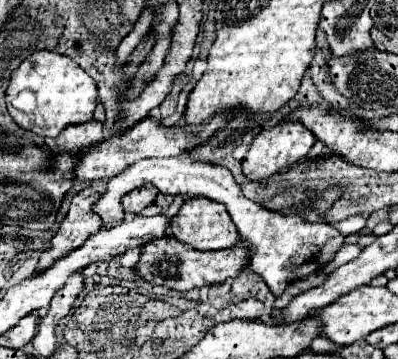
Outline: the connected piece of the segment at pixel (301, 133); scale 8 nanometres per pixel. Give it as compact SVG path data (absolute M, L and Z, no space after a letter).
M282 121L278 125L274 125L268 131L262 131L254 137L250 151L246 153L244 161L242 161L242 169L244 175L250 181L260 181L260 179L270 179L272 175L290 169L294 163L300 163L306 159L306 155L310 153L312 145L314 145L314 135L298 121Z

